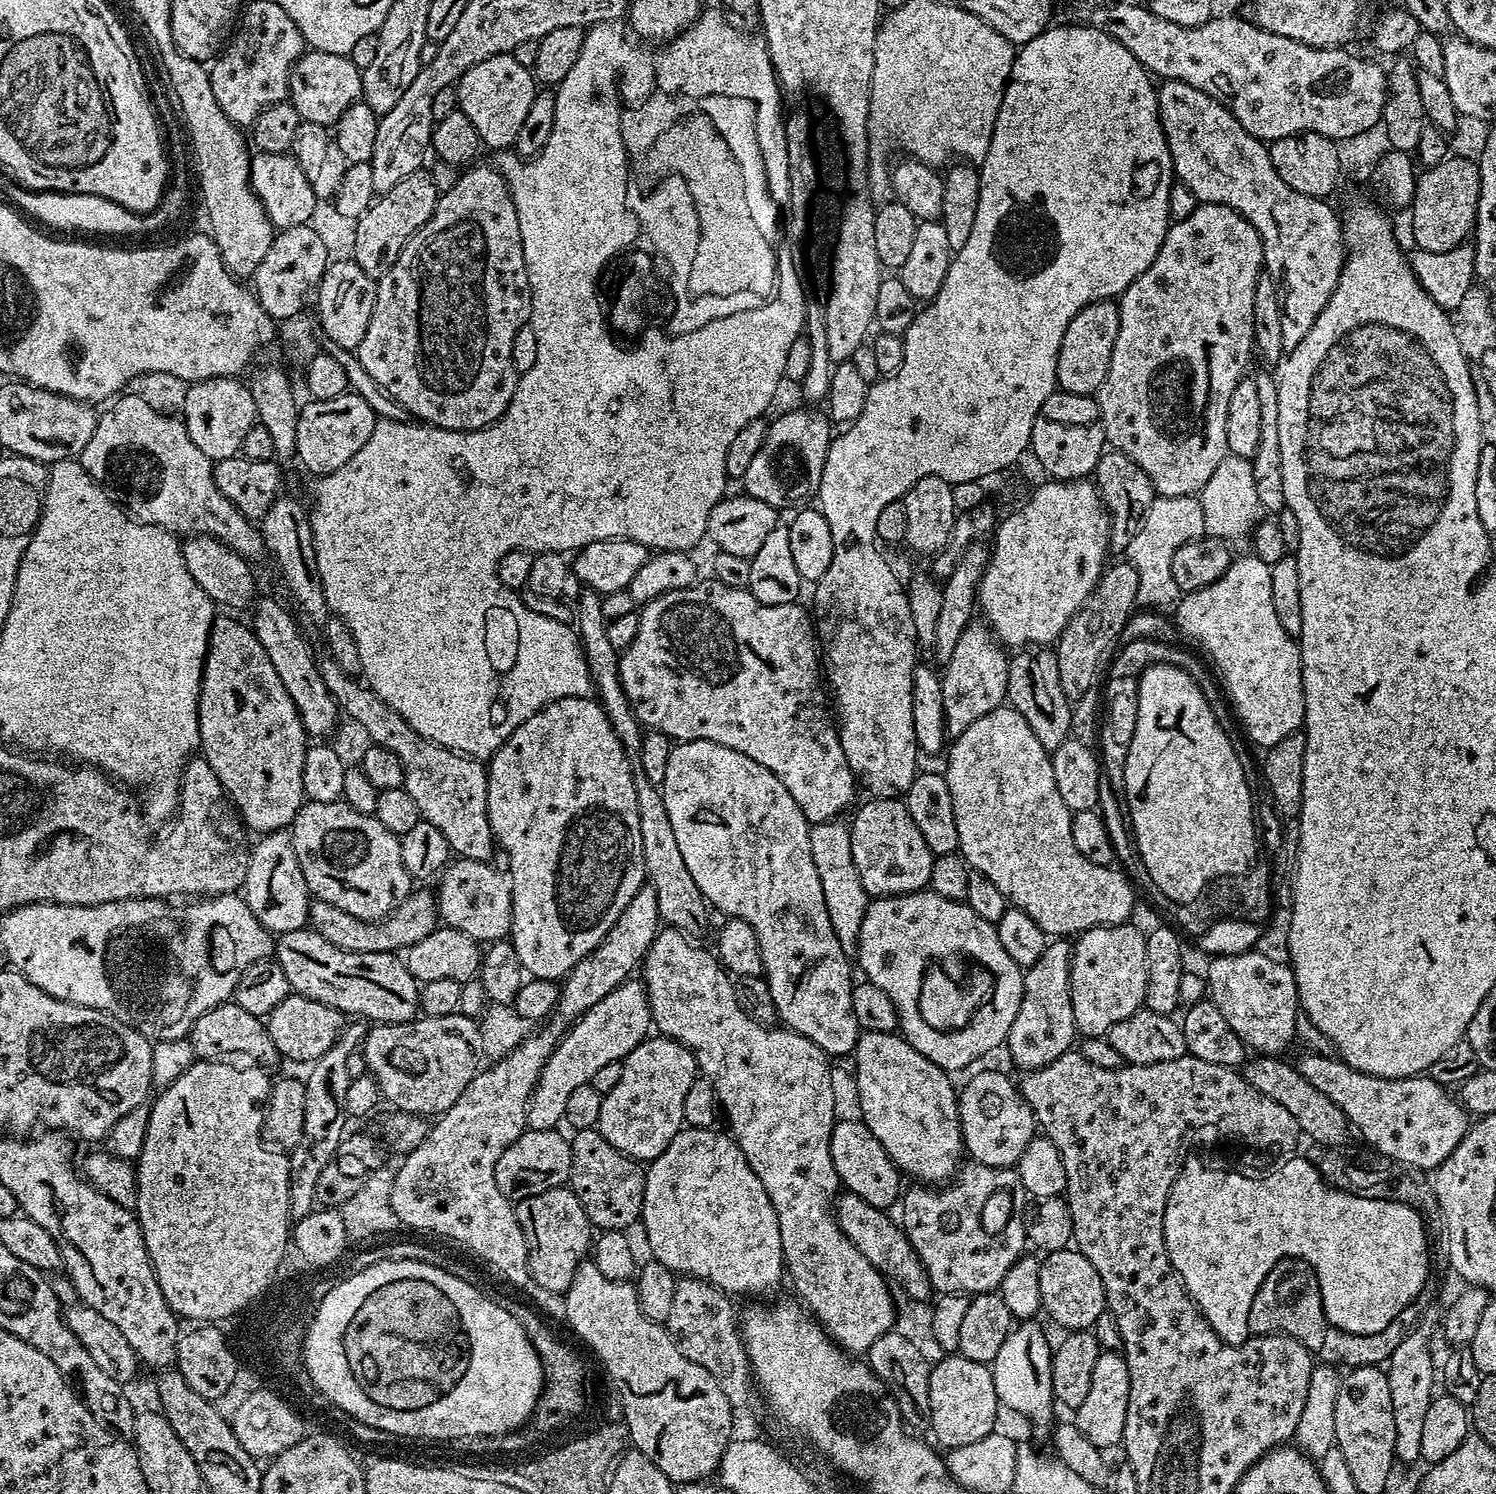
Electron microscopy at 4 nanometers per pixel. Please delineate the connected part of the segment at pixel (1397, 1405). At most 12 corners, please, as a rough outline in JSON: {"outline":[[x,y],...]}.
{"outline":[[1413,1328],[1386,1361],[1396,1459],[1421,1459],[1434,1399],[1432,1328]]}

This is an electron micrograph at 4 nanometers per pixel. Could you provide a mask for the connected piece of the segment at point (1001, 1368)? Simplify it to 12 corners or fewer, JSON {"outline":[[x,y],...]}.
{"outline":[[1036,1322],[991,1362],[996,1399],[1053,1427],[1052,1353]]}

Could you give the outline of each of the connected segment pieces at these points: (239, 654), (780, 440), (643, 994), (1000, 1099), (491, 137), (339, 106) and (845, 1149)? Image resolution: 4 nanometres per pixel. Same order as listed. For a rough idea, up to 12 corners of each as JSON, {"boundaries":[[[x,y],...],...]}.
{"boundaries":[[[212,621],[199,751],[256,834],[306,803],[310,737],[247,623]],[[829,417],[769,423],[743,491],[778,510],[819,493]],[[627,980],[589,1008],[544,1064],[528,1128],[557,1129],[574,1090],[652,1028]],[[973,1071],[959,1089],[964,1151],[1010,1168],[1038,1135],[1017,1081]],[[515,55],[460,76],[459,111],[485,149],[508,150],[538,81]],[[308,50],[288,94],[303,123],[335,126],[361,99],[362,69]],[[837,1119],[830,1158],[847,1191],[881,1210],[902,1173],[863,1119]]]}

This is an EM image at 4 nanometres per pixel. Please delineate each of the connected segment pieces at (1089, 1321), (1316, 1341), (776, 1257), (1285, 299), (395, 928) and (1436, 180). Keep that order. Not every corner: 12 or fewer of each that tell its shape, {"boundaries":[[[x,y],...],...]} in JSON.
{"boundaries":[[[1075,1247],[1040,1260],[1041,1309],[1063,1330],[1091,1329],[1108,1299]],[[1282,1259],[1250,1306],[1254,1336],[1319,1353],[1330,1325],[1316,1272]],[[727,1131],[647,1165],[651,1259],[729,1297],[786,1276],[778,1214]],[[1210,94],[1156,98],[1175,179],[1258,230],[1292,352],[1344,269],[1341,217],[1298,194]],[[420,886],[389,916],[359,920],[308,905],[311,931],[347,952],[407,950],[438,926]],[[1449,155],[1417,175],[1410,211],[1422,252],[1473,235],[1479,166]]]}

